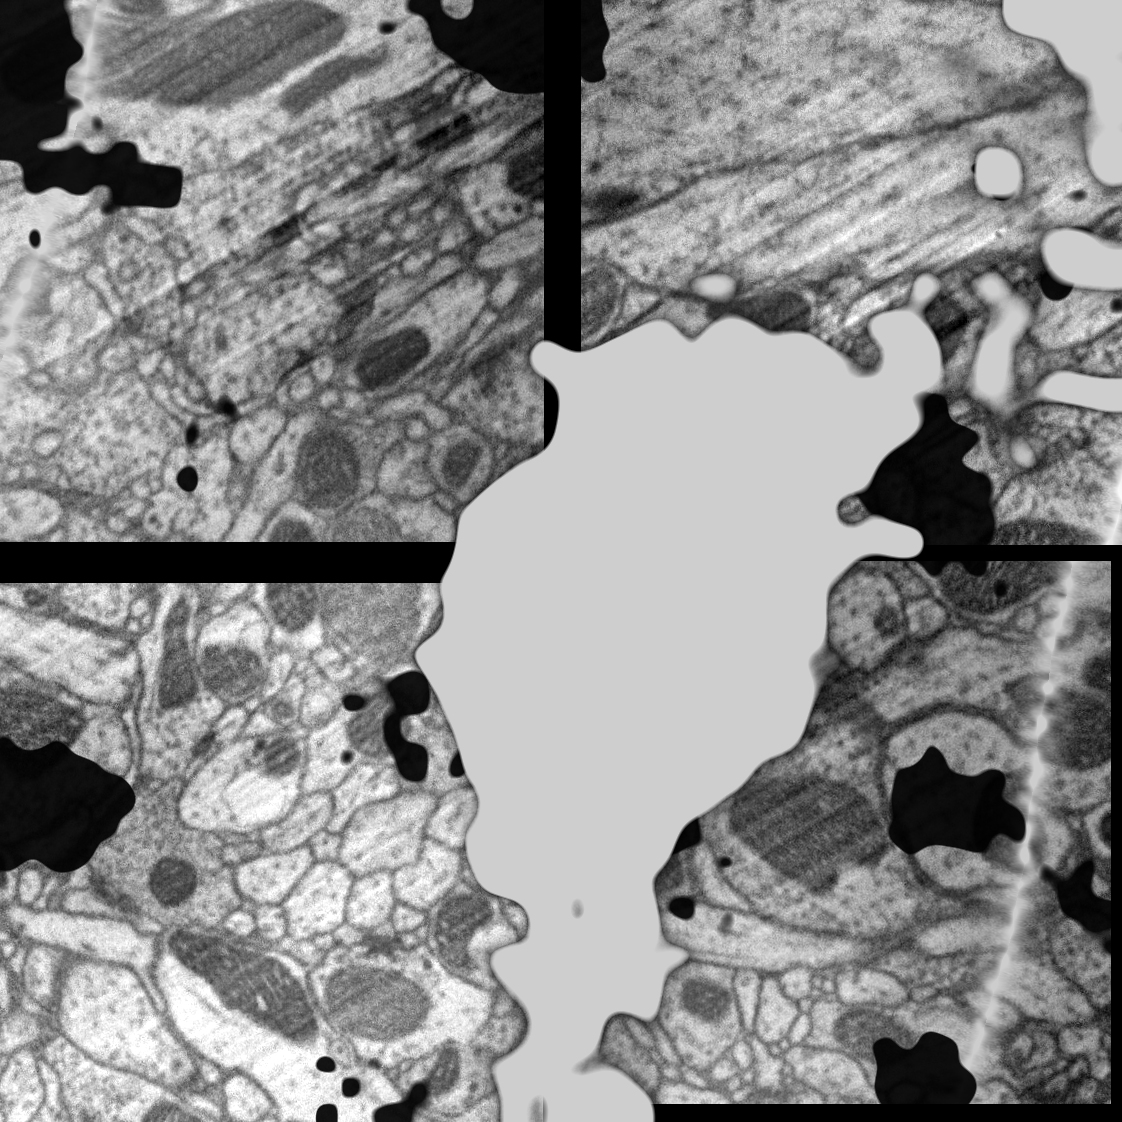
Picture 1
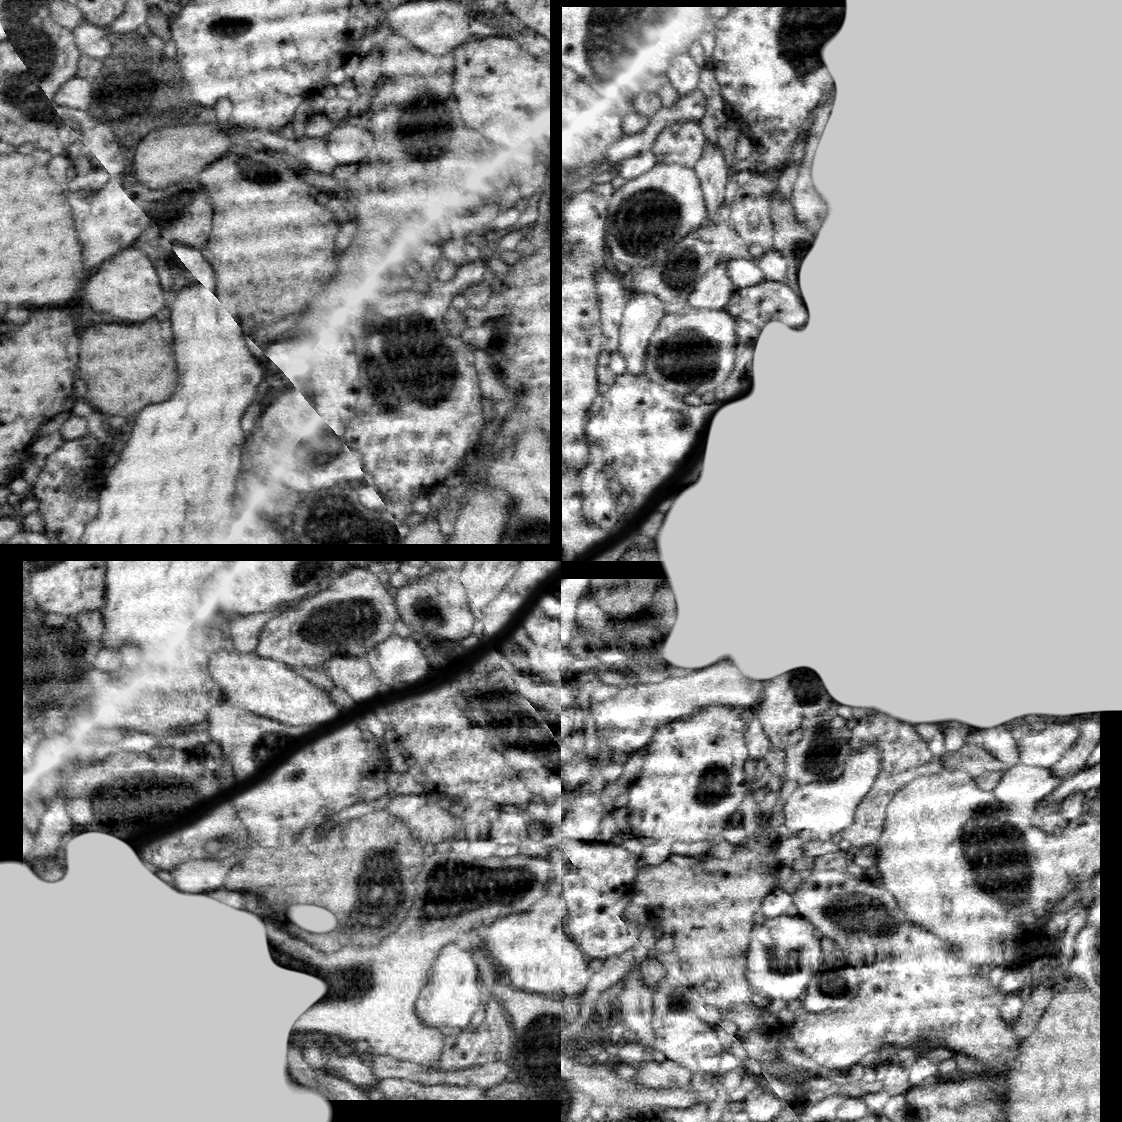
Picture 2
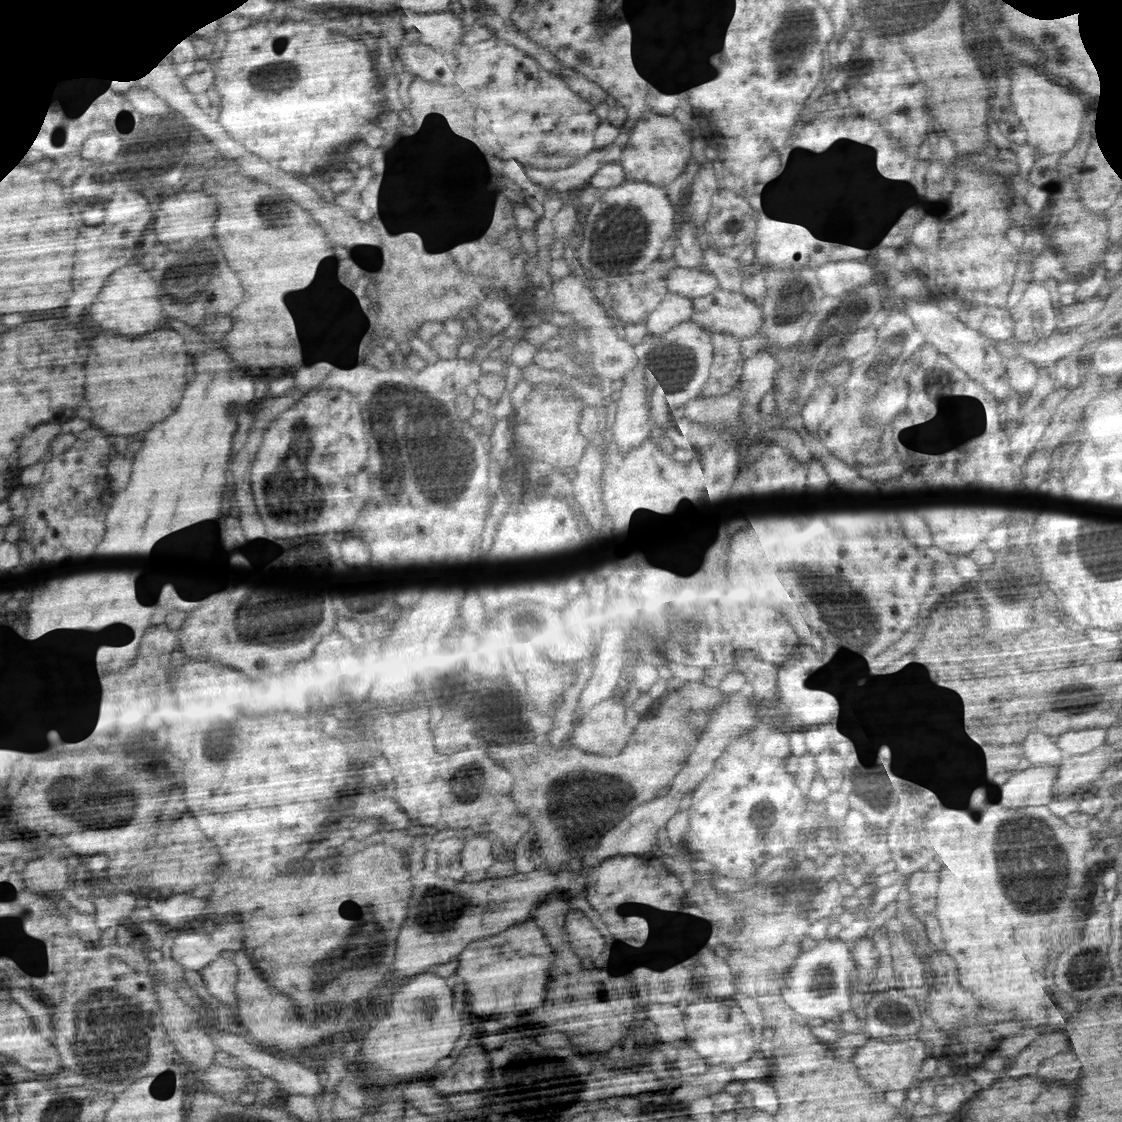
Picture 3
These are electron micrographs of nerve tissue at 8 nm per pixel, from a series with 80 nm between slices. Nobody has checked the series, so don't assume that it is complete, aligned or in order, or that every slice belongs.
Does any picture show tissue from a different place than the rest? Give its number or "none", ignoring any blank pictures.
1

